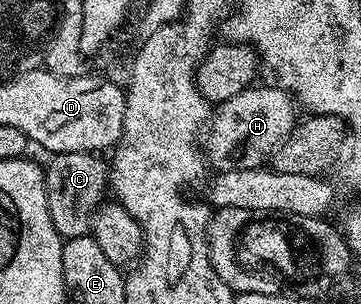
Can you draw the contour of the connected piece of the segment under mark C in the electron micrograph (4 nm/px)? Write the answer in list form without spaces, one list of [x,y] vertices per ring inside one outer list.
[[[67,152],[52,155],[44,167],[45,191],[47,192],[47,212],[51,212],[51,224],[61,239],[74,238],[89,234],[93,225],[93,216],[102,202],[106,201],[109,184],[109,167],[106,159],[96,153]]]

